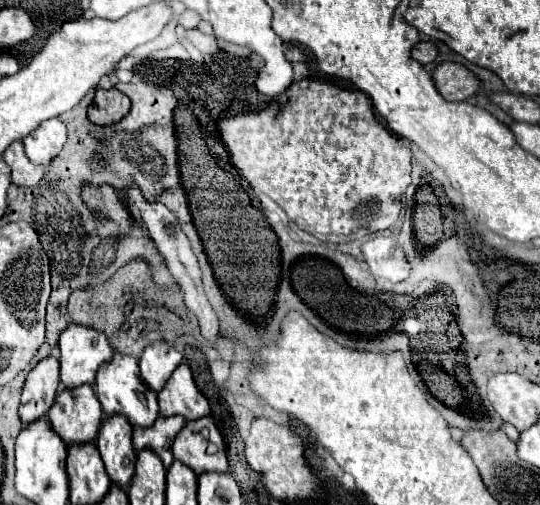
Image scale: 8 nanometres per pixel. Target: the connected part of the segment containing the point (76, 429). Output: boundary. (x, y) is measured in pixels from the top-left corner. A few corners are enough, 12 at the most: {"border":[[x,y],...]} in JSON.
{"border":[[93,386],[63,388],[47,416],[63,442],[95,442]]}

